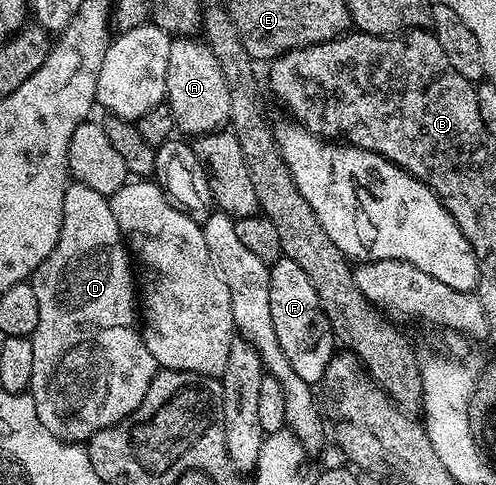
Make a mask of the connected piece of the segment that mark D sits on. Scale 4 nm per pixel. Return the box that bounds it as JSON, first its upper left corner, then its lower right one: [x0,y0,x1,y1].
[28,181,160,443]

